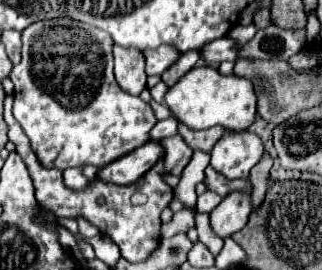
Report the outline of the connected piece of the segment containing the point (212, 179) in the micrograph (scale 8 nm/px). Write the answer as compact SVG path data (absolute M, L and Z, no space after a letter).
M207 166L205 170L205 184L211 192L217 192L219 196L229 196L231 192L247 192L251 194L253 184L249 178L239 178L239 180L227 180L225 176L219 176L219 172L215 172L211 166Z

